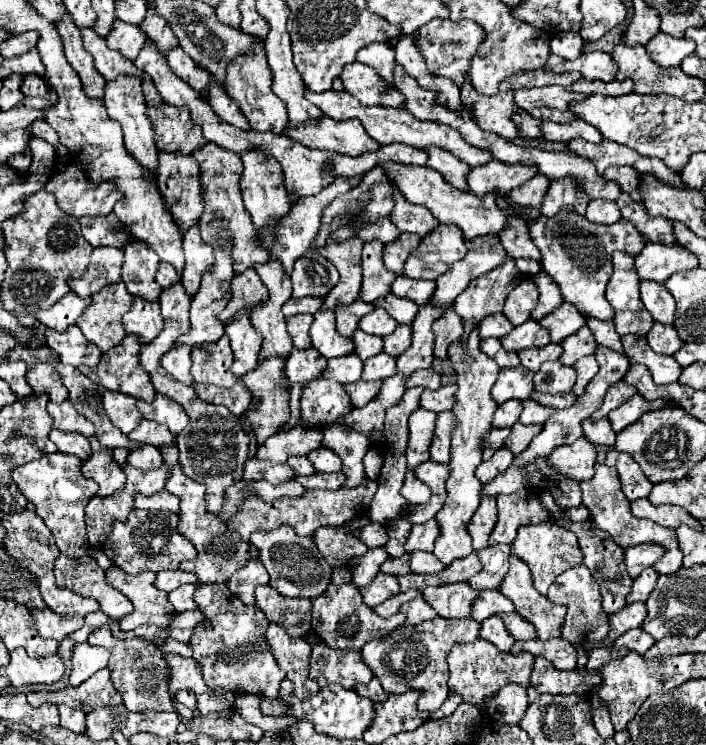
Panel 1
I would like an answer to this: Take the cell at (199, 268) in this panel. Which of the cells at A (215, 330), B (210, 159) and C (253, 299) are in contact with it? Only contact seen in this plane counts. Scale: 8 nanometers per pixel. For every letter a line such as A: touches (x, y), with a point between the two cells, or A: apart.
A: touches (206, 271)
B: touches (202, 237)
C: apart

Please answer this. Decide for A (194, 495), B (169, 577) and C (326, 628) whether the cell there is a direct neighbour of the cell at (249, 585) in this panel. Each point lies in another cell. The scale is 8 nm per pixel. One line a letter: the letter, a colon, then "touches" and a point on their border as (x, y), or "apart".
A: touches (238, 570)
B: apart
C: apart

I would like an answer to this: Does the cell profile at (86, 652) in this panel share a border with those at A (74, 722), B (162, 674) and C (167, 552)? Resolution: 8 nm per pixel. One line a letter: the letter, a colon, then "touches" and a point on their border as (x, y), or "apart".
A: apart
B: touches (104, 648)
C: apart

